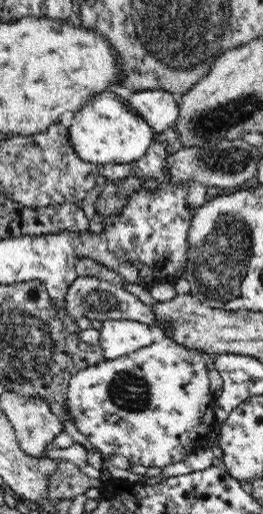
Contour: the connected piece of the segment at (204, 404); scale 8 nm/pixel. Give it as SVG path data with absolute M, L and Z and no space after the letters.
M165 337L160 342L150 343L150 345L141 347L131 354L113 360L105 359L103 362L75 373L70 378L67 389L67 401L69 401L69 407L72 413L71 419L74 425L76 425L76 429L86 435L88 441L90 441L90 445L96 449L95 451L100 452L104 457L123 455L132 465L144 465L144 467L166 467L166 465L171 463L184 461L188 455L210 440L211 434L213 433L212 427L218 422L215 416L215 397L210 392L209 371L202 353L186 348L174 340Z

